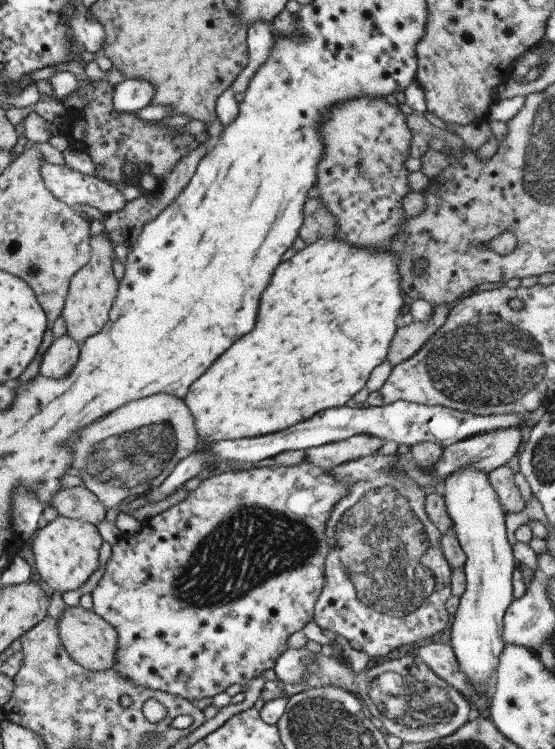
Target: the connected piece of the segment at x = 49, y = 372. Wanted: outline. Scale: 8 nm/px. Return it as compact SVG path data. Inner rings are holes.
M66 334L53 339L45 350L38 374L55 381L66 378L77 363L78 350L79 344L73 342Z

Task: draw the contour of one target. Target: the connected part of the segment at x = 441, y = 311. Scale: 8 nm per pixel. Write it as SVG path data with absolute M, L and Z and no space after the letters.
M432 304L432 316L424 322L413 321L396 330L386 361L393 367L411 358L419 348L444 324L451 305Z

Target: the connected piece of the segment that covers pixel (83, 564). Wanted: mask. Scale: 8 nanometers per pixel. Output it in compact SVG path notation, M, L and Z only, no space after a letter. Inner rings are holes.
M59 515L44 528L38 529L30 540L30 550L35 559L34 576L36 579L45 582L53 591L65 593L66 591L76 590L98 568L98 550L102 542L103 540L95 525Z

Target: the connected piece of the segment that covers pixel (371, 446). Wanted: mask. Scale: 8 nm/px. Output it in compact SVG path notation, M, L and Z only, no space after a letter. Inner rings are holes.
M359 434L304 451L304 460L320 470L329 471L346 461L353 461L376 452L385 442Z

